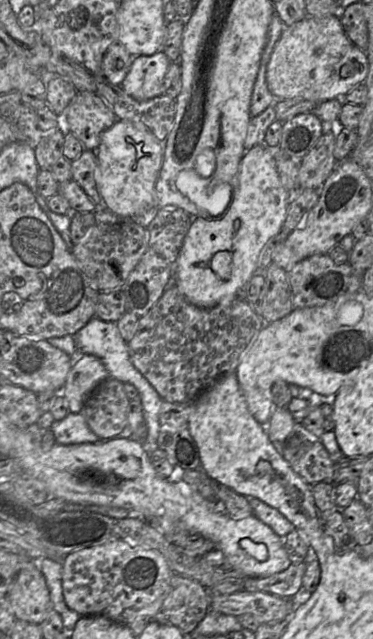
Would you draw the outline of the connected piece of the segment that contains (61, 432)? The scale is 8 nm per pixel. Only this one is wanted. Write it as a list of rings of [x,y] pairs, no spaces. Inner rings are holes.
[[[70,412],[64,419],[55,420],[50,429],[59,445],[95,443],[101,440],[89,428],[82,412]]]

